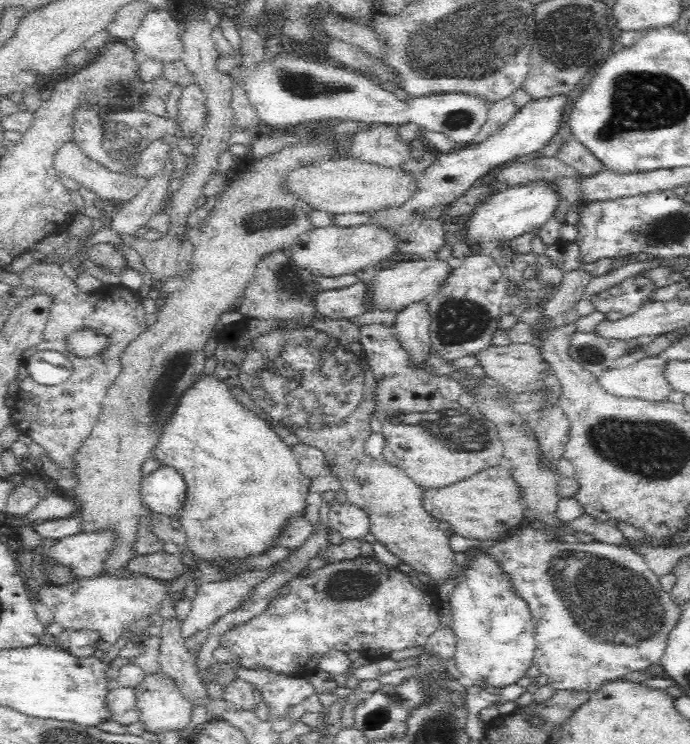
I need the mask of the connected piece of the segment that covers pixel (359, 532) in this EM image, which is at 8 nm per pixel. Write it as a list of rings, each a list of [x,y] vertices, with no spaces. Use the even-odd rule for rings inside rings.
[[[334,502],[329,510],[329,527],[340,532],[344,539],[362,540],[369,532],[368,515],[356,505]]]

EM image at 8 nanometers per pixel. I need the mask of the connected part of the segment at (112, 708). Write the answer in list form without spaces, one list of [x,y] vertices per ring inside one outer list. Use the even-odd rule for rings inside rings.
[[[134,687],[116,688],[106,694],[104,707],[108,711],[106,720],[114,721],[127,727],[133,722],[138,722],[138,711],[134,708],[136,691]]]

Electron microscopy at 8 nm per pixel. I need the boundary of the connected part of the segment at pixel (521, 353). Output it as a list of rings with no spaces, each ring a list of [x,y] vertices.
[[[532,343],[530,344],[514,344],[508,346],[486,346],[484,350],[476,352],[478,358],[478,366],[482,366],[485,376],[492,379],[494,383],[500,385],[505,390],[512,393],[538,393],[540,383],[538,380],[544,376],[544,368],[546,363],[542,355],[538,353],[538,349]]]

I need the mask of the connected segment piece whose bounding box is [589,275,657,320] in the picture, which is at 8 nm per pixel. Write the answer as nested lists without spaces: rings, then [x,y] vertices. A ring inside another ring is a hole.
[[[636,275],[620,281],[617,285],[605,291],[594,293],[589,299],[595,306],[596,311],[602,312],[610,320],[618,320],[618,318],[634,314],[642,305],[652,300],[651,295],[657,291],[655,287],[652,281]]]

